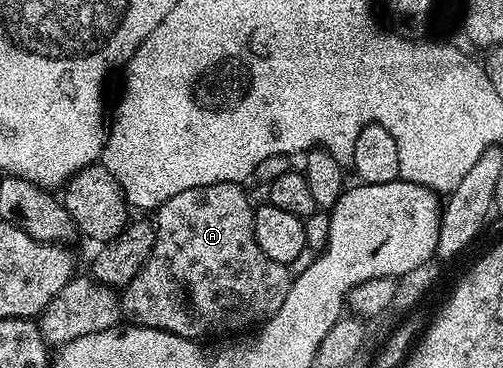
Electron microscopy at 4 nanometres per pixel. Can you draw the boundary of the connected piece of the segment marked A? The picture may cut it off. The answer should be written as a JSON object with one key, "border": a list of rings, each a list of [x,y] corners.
{"border":[[[233,181],[192,187],[172,195],[156,210],[156,243],[139,273],[121,290],[122,312],[127,322],[149,329],[163,329],[181,337],[206,339],[209,333],[253,330],[284,307],[290,290],[290,270],[268,259],[256,243],[255,206],[250,205],[241,184]]]}

